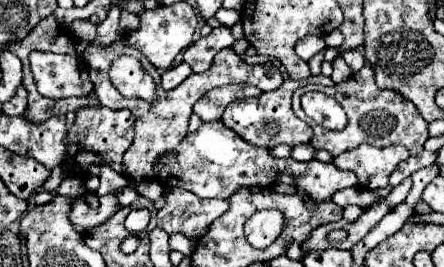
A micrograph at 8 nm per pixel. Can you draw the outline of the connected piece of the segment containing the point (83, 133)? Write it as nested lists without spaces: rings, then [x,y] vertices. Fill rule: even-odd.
[[[90,105],[76,111],[76,121],[68,129],[66,139],[66,155],[62,159],[62,167],[66,175],[74,175],[80,179],[88,179],[90,165],[108,165],[116,173],[124,173],[126,167],[122,167],[122,157],[126,149],[132,145],[132,127],[134,127],[134,113],[130,109],[108,109],[102,105]],[[72,145],[78,149],[72,153]]]

